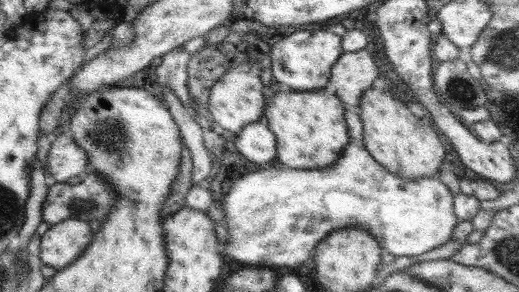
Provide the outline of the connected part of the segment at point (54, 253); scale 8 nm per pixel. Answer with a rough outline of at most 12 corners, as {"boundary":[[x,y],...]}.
{"boundary":[[64,219],[40,238],[43,265],[69,266],[94,237],[88,222]]}

